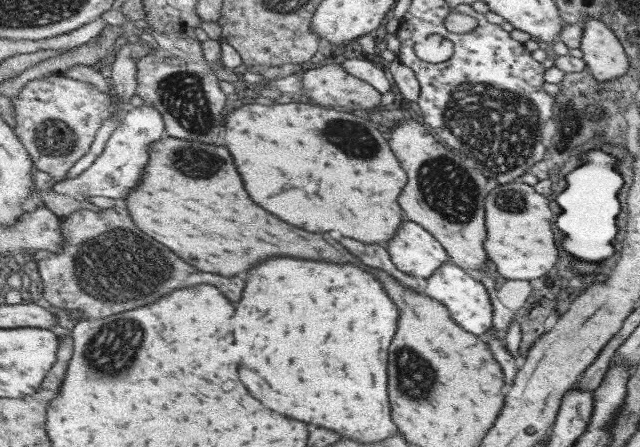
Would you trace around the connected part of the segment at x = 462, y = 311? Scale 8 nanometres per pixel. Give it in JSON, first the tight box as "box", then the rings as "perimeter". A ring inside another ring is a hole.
{"box":[424,263,493,336],"perimeter":[[[447,263],[426,279],[424,293],[445,304],[449,310],[449,316],[458,325],[461,325],[466,332],[473,333],[476,336],[488,334],[488,330],[492,326],[493,305],[489,299],[488,290],[475,275],[465,272],[457,265]]]}

